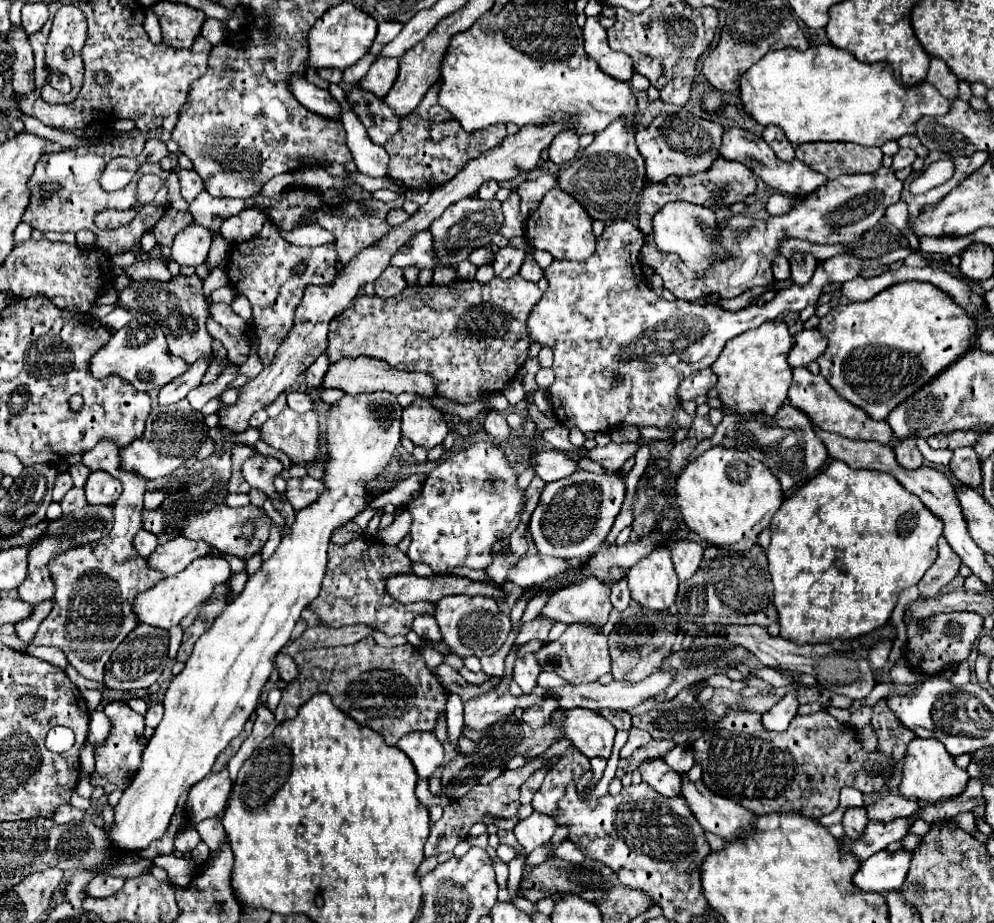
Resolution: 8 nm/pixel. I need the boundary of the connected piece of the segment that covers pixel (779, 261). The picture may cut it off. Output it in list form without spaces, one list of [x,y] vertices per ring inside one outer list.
[[[778,255],[774,261],[772,261],[772,271],[774,271],[774,277],[776,279],[790,279],[790,263],[786,257]]]

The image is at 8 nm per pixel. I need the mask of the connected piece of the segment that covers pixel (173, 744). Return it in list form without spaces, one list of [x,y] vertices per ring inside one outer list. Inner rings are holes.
[[[346,395],[338,403],[334,403],[332,417],[328,421],[328,457],[326,457],[326,479],[324,485],[328,491],[310,507],[296,511],[296,521],[290,527],[288,535],[282,537],[276,553],[262,563],[258,573],[248,579],[244,591],[226,605],[220,617],[216,617],[214,625],[196,641],[190,659],[180,675],[176,675],[164,695],[164,719],[154,729],[144,753],[142,765],[132,779],[132,783],[124,789],[120,803],[114,807],[114,821],[110,827],[104,827],[110,847],[114,855],[128,855],[146,849],[152,841],[160,839],[170,819],[176,811],[178,799],[186,793],[194,783],[204,779],[218,757],[220,751],[244,729],[244,723],[250,719],[252,711],[258,705],[258,695],[264,683],[270,677],[274,657],[288,643],[290,633],[300,619],[304,607],[316,599],[320,593],[320,583],[326,571],[326,549],[332,537],[332,531],[338,525],[344,525],[354,519],[368,505],[368,483],[384,471],[388,461],[394,459],[396,447],[402,439],[400,435],[400,415],[402,407],[396,403],[392,395]]]

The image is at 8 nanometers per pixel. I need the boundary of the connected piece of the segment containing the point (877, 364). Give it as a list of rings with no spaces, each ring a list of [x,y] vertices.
[[[902,281],[880,291],[870,301],[834,307],[820,319],[818,329],[826,335],[828,347],[818,357],[820,375],[850,403],[864,409],[872,419],[886,419],[888,413],[928,383],[944,367],[954,363],[976,341],[976,321],[966,315],[946,293],[922,281]]]

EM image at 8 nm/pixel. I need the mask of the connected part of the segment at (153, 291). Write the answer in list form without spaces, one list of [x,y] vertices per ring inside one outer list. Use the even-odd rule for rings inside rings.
[[[178,275],[170,281],[156,279],[130,279],[130,285],[120,289],[120,305],[128,311],[148,313],[164,331],[170,351],[182,357],[186,363],[194,363],[198,357],[212,355],[212,337],[206,329],[210,317],[210,305],[206,303],[202,279],[196,275]]]

